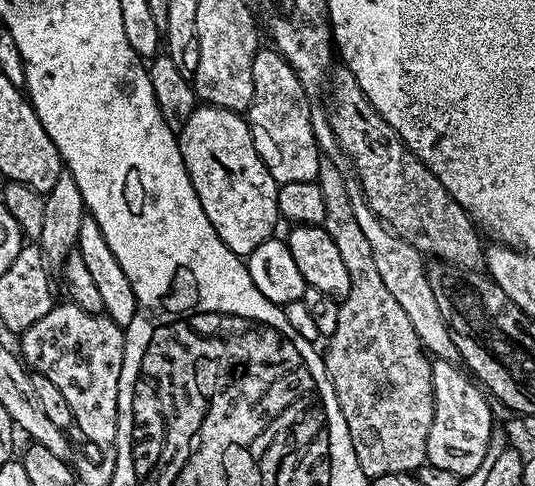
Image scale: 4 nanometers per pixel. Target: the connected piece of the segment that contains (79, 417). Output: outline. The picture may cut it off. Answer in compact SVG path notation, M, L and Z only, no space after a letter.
M70 300L64 303L64 306L52 305L51 310L41 316L41 320L22 331L20 338L23 339L20 340L18 349L24 363L33 370L35 366L34 373L43 374L39 375L42 381L53 384L61 391L61 396L69 400L69 408L75 417L74 429L79 429L86 441L97 444L100 452L114 450L119 427L119 381L123 367L124 327L117 325L106 313L84 312Z

